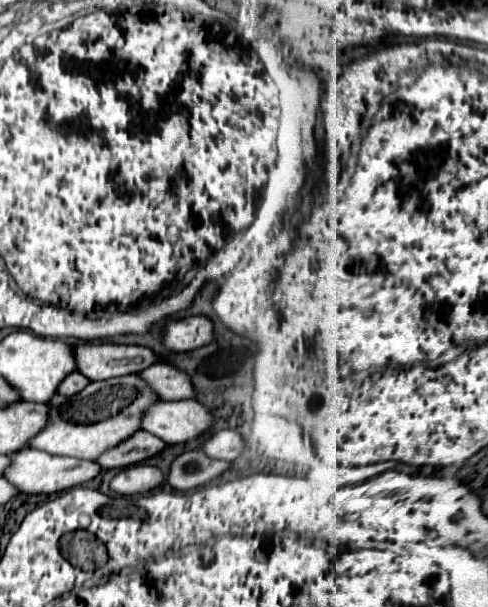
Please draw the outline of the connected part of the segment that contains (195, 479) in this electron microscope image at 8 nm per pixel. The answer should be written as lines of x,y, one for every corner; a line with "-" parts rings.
186,451
170,463
168,483
178,491
188,491
222,475
228,467
228,461
210,459
202,451

